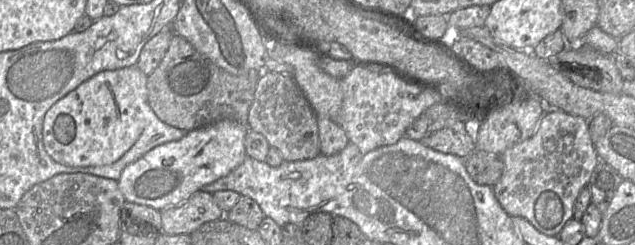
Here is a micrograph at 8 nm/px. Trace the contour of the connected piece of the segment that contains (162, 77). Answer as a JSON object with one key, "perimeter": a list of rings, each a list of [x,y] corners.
{"perimeter":[[[174,33],[161,62],[147,76],[148,104],[161,121],[185,131],[224,119],[247,125],[261,72],[251,69],[241,75],[231,74],[200,54],[185,38]]]}

